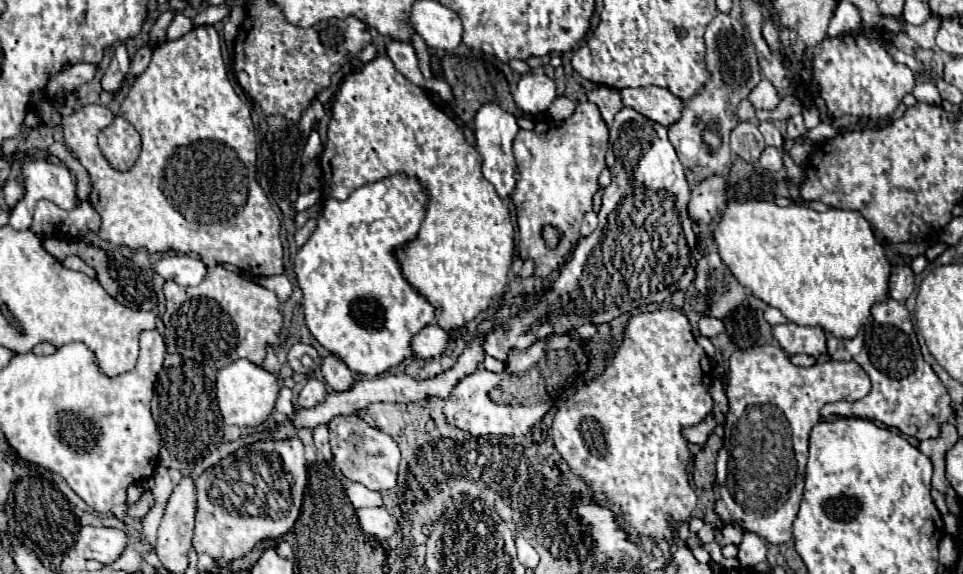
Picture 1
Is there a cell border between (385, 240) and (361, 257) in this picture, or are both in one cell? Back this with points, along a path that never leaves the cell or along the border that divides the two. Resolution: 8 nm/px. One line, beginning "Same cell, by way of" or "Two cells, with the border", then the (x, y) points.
Same cell, by way of (382, 260)

